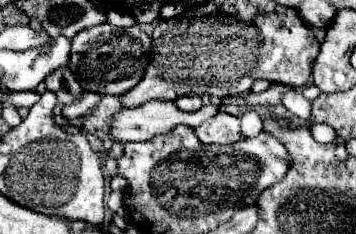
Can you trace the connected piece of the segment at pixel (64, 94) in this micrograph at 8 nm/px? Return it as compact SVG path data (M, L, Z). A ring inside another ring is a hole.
M62 67L58 73L50 75L50 81L46 81L46 87L54 93L58 93L58 103L60 105L70 105L74 97L78 97L82 93L80 83L76 81L76 77L70 73L68 67Z

